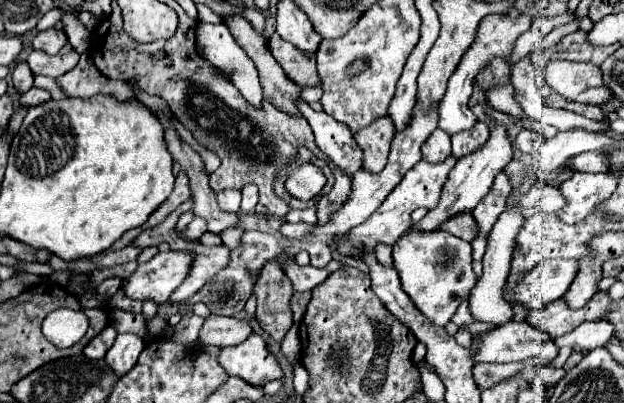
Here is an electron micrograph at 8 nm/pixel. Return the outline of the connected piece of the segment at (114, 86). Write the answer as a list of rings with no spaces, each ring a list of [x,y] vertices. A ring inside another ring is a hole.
[[[87,53],[81,55],[81,61],[75,69],[65,73],[57,79],[57,85],[65,91],[69,97],[81,97],[89,99],[93,95],[113,95],[119,101],[137,99],[133,87],[125,81],[113,81],[99,73],[99,69],[93,65],[91,57]]]

